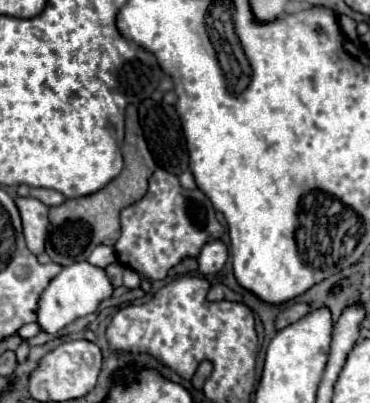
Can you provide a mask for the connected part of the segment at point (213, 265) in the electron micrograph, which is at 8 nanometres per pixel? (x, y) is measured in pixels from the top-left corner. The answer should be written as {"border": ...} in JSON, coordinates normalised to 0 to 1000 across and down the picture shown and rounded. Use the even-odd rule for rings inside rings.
{"border":[[[581,596],[570,605],[549,610],[549,625],[538,630],[538,675],[543,680],[586,680],[619,640],[619,620],[597,596]]]}

